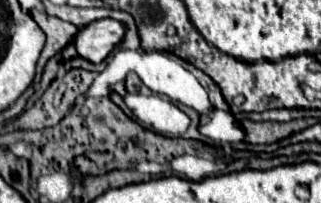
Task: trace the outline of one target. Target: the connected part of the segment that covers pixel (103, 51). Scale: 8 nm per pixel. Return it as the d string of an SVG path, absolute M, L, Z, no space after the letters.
M98 19L92 21L90 25L82 27L76 33L74 47L76 53L90 61L90 63L100 63L108 57L108 53L118 45L124 37L124 25L114 19Z

